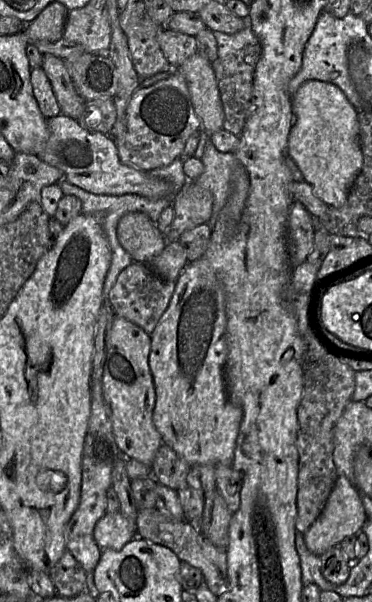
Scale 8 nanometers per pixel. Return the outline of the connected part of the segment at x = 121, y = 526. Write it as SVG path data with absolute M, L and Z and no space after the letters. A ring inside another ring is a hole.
M121 511L107 512L94 529L94 539L102 550L120 550L136 537L136 523L128 520Z

